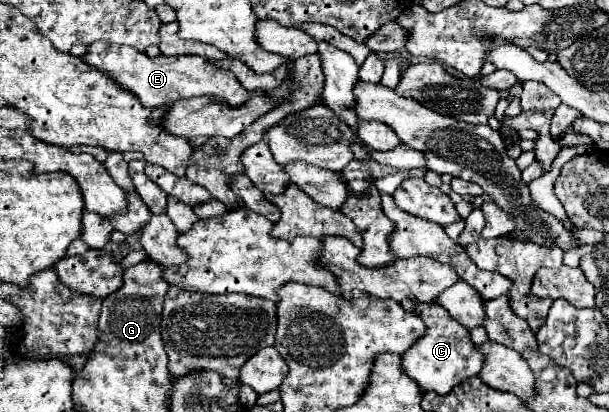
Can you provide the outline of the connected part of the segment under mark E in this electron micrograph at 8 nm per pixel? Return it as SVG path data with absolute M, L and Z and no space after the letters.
M93 42L87 46L87 52L83 60L89 66L95 66L99 70L105 70L115 82L131 90L143 106L161 106L161 104L173 104L179 98L193 98L193 96L213 96L217 100L223 100L231 106L239 106L247 102L253 94L263 94L263 92L247 92L229 70L217 68L209 64L201 56L157 56L151 58L145 52L133 50L131 46L117 46L109 42Z

